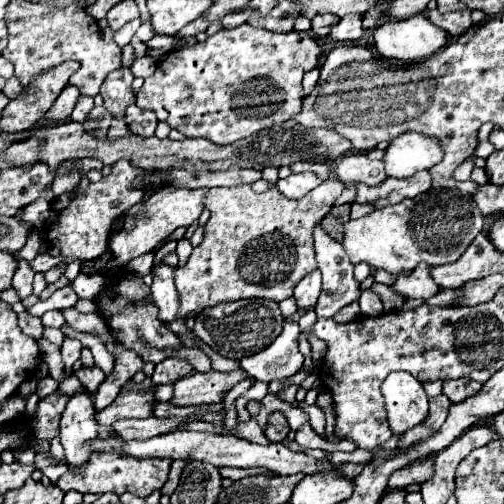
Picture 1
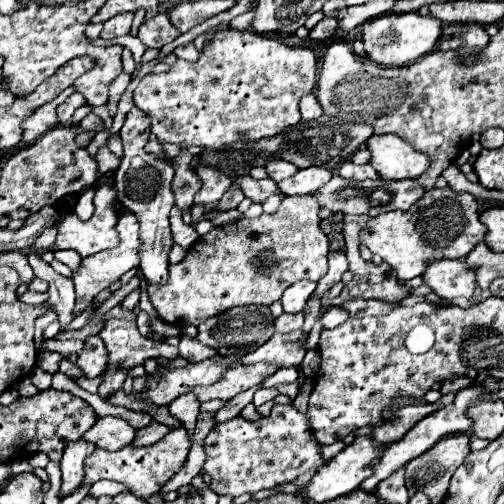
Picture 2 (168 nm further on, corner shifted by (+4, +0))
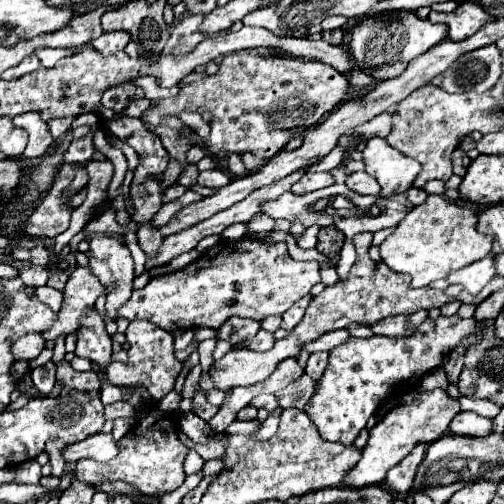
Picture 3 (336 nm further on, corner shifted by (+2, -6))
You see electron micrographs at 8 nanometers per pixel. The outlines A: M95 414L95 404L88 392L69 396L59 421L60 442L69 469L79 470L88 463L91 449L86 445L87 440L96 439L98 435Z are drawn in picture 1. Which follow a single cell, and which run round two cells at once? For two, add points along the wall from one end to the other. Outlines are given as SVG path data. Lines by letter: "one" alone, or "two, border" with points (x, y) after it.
A: one

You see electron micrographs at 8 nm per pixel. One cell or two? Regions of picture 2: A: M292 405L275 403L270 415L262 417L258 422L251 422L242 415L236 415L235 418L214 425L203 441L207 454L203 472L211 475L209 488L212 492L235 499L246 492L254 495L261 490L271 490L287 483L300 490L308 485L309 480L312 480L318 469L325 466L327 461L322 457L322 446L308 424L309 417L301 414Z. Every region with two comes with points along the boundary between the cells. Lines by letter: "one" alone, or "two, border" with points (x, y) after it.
A: one

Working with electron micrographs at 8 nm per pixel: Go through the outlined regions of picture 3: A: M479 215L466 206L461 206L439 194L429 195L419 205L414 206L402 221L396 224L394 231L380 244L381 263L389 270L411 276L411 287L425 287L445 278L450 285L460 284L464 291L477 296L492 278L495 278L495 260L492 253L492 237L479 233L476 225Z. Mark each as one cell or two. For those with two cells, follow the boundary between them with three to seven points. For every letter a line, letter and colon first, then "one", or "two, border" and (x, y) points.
A: two, border (490, 250), (481, 259), (458, 269), (453, 269), (445, 277)

